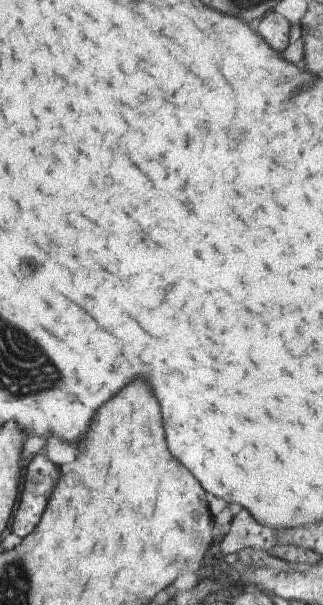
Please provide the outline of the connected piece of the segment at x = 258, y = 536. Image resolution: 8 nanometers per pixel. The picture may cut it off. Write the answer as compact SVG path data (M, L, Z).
M244 508L234 512L228 532L220 542L222 555L234 554L244 548L270 551L272 532L276 530L268 526L260 526Z

